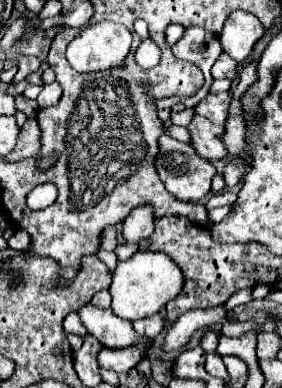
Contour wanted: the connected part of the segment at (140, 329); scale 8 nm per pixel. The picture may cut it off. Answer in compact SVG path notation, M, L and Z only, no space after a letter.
M157 313L153 317L145 317L145 319L139 319L139 321L133 321L133 329L141 335L141 337L157 337L159 331L163 329L163 317Z

